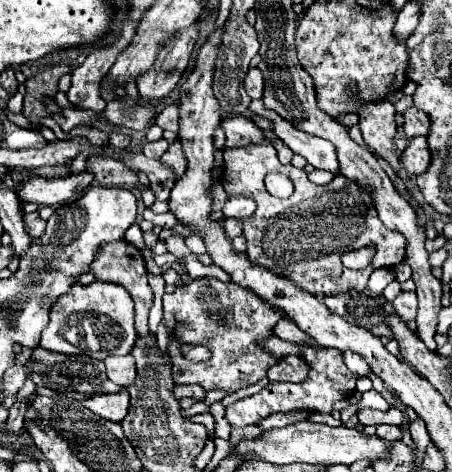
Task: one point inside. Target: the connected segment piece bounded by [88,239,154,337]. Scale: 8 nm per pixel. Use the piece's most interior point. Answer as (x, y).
(122, 263)

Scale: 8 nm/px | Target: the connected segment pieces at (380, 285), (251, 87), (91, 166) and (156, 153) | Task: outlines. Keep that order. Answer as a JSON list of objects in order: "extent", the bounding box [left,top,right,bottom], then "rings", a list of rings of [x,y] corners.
[{"extent":[367,269,394,294],"rings":[[[376,269],[370,275],[367,287],[372,292],[382,294],[390,281],[394,281],[394,271],[392,269]]]},{"extent":[244,67,264,93],"rings":[[[250,67],[248,75],[244,79],[244,87],[246,87],[246,93],[262,93],[264,79],[262,79],[262,71],[258,67]]]},{"extent":[86,157,142,189],"rings":[[[90,157],[86,161],[86,171],[90,171],[100,185],[134,185],[142,189],[136,173],[130,171],[122,161],[110,157]]]},{"extent":[142,139,168,159],"rings":[[[158,139],[158,141],[152,141],[152,143],[144,143],[144,151],[142,153],[146,157],[150,157],[150,159],[160,159],[166,149],[168,149],[166,139]]]}]

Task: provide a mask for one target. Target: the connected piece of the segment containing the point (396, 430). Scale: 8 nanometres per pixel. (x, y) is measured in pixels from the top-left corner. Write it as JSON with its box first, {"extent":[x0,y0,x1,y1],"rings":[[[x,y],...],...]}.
{"extent":[376,425,402,441],"rings":[[[376,425],[376,433],[380,435],[380,439],[386,439],[386,441],[392,441],[392,439],[402,439],[402,433],[400,433],[400,427],[390,427],[390,425]]]}

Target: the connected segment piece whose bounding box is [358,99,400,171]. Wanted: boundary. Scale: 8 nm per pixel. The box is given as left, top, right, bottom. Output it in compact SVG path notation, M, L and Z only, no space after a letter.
M390 101L370 103L358 111L360 117L360 131L368 147L382 155L394 171L400 171L400 159L398 151L394 147L394 135L396 135L396 121L394 121L394 105Z

